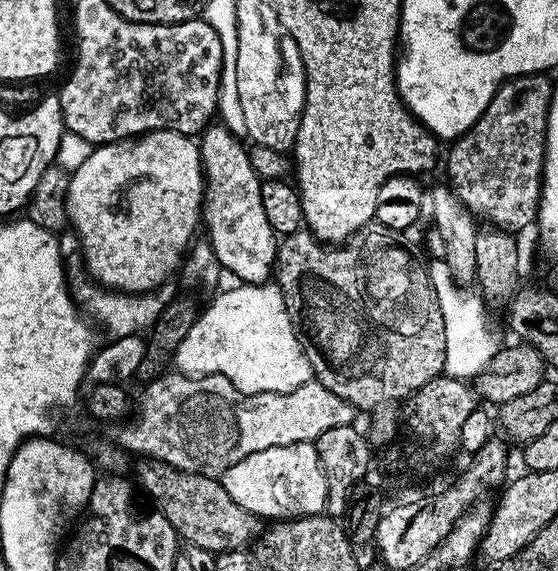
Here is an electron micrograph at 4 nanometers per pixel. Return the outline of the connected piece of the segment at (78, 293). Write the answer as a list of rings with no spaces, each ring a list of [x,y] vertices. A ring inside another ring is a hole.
[[[74,250],[66,258],[66,283],[69,292],[77,307],[91,319],[96,318],[110,334],[109,337],[120,338],[143,333],[151,329],[165,306],[174,300],[178,294],[174,281],[167,280],[159,288],[145,293],[115,292],[103,285],[96,283],[87,275],[86,265],[83,260],[83,253]],[[94,317],[94,318],[93,318]]]

